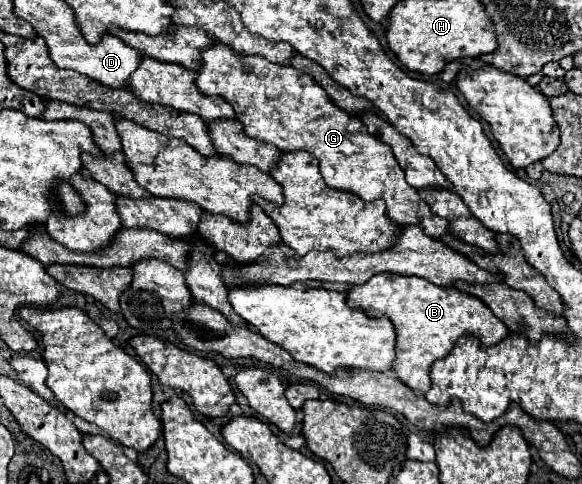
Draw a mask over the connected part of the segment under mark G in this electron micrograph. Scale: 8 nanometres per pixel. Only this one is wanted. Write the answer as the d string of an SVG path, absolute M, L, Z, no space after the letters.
M221 42L213 44L201 56L203 56L203 64L201 64L199 76L197 76L199 90L205 96L225 98L235 108L237 120L243 124L247 136L251 136L259 142L265 142L265 144L273 144L281 152L297 152L297 150L309 152L311 156L315 156L319 160L321 176L327 182L327 186L337 188L337 190L349 190L349 192L357 194L359 198L363 198L365 202L383 198L387 204L387 218L397 226L417 226L419 224L425 230L425 234L429 234L431 238L441 238L441 236L449 234L449 222L445 222L441 216L435 216L429 210L429 206L421 200L419 192L407 184L405 174L403 174L401 166L395 162L391 148L385 146L383 142L377 142L377 138L373 138L367 132L367 128L359 116L353 116L353 114L341 110L339 106L333 106L333 100L325 94L325 90L321 90L321 86L317 86L317 82L313 82L313 78L309 78L309 74L305 74L293 66L273 64L273 62L265 60L263 56L241 56Z

